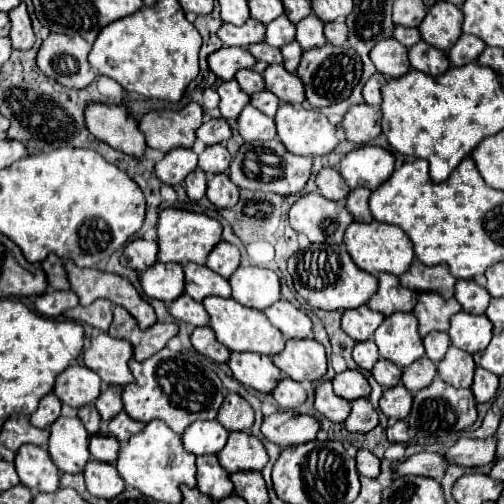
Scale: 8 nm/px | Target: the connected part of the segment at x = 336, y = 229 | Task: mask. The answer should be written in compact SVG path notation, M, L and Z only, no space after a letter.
M318 193L304 195L290 207L290 223L294 231L304 233L312 243L342 243L344 231L352 221L354 219L344 205L328 201Z

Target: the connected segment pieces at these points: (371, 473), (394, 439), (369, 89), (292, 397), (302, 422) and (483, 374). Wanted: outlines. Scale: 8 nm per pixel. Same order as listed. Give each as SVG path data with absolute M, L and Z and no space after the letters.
M360 449L356 455L356 467L360 471L360 475L364 477L376 477L380 475L380 459L370 453L368 449Z
M392 421L386 429L386 437L390 443L408 443L408 423L406 421Z
M374 73L372 77L370 77L370 81L364 85L364 89L362 89L362 95L364 95L364 101L368 103L368 105L372 105L372 107L380 107L380 103L382 103L382 85L386 83L386 79L384 79L384 75L380 75L380 73Z
M282 379L272 395L282 409L296 409L306 401L306 391L300 383L292 383L292 379Z
M276 411L270 417L264 417L262 435L280 445L292 447L316 439L320 423L312 415L298 415L292 411Z
M476 369L474 375L474 385L472 385L472 393L476 397L478 403L488 403L498 391L498 377L486 369Z

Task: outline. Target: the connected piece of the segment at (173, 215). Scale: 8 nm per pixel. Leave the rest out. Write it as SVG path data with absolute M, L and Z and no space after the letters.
M168 207L160 213L158 219L158 261L160 263L176 261L182 265L194 261L198 265L204 265L212 247L220 243L220 239L222 239L222 225L216 219L202 213Z

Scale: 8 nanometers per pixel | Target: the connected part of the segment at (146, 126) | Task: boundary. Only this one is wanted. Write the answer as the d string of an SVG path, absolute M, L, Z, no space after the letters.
M188 103L180 111L150 111L140 119L140 131L148 147L170 151L174 147L192 147L194 131L202 123L202 107Z

